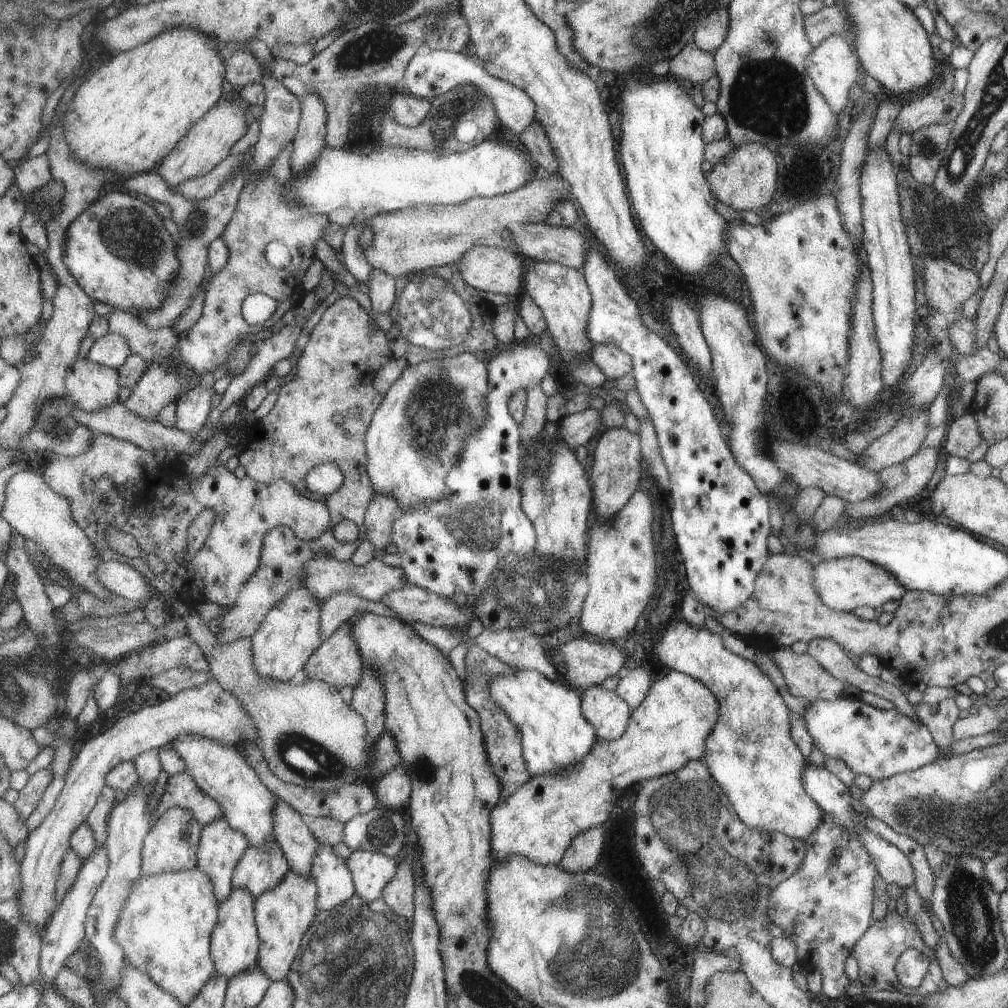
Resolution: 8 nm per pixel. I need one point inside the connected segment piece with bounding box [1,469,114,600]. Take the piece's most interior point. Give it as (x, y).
(37, 512)

